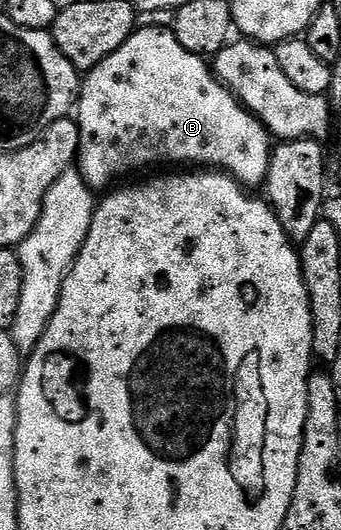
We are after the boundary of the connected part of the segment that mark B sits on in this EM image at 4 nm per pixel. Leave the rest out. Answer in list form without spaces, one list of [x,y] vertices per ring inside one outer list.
[[[138,28],[119,51],[111,51],[103,63],[88,70],[75,106],[75,120],[81,132],[79,171],[94,191],[108,190],[108,185],[128,169],[149,169],[152,165],[189,165],[185,167],[224,171],[246,187],[261,187],[275,148],[265,124],[219,80],[206,58],[187,51],[179,43],[172,28]]]

